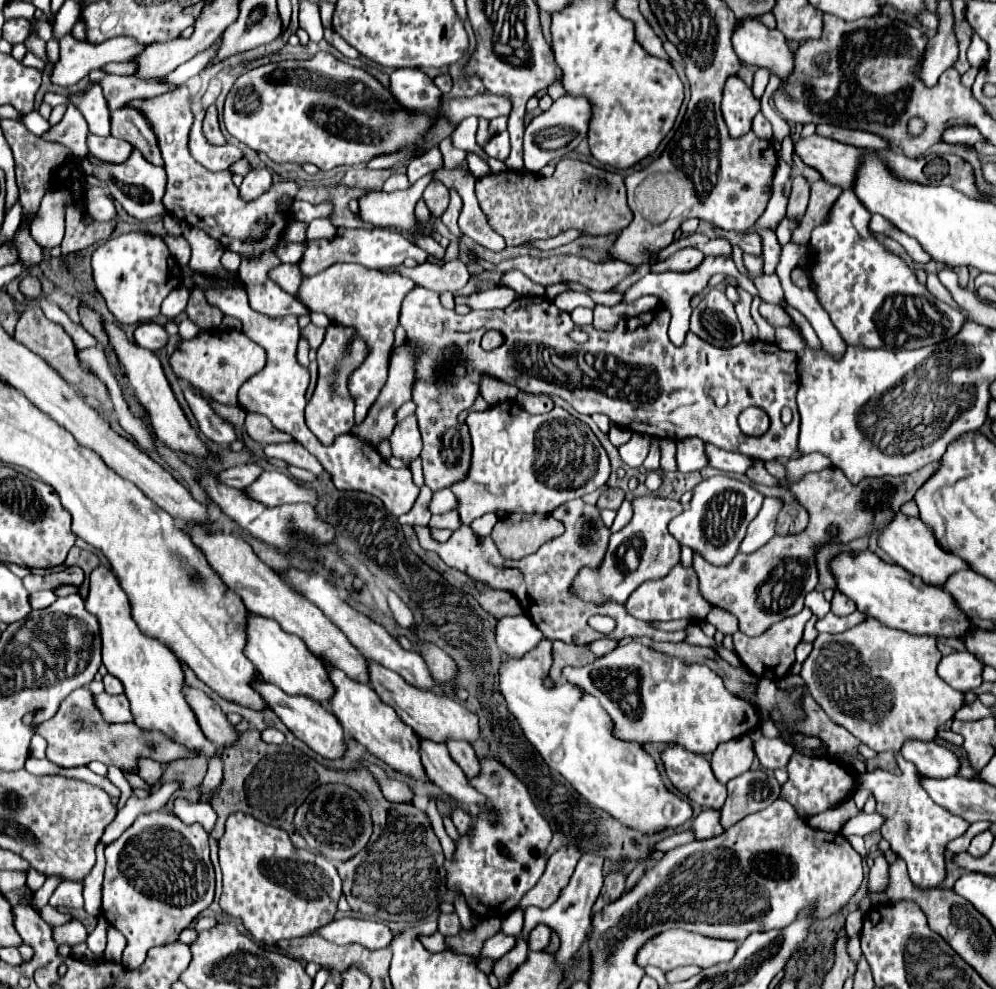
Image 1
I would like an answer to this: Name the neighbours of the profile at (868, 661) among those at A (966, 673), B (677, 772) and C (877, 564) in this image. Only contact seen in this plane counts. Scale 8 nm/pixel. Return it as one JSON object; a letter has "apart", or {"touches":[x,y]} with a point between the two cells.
{"A":{"touches":[944,680]},"B":"apart","C":{"touches":[898,628]}}

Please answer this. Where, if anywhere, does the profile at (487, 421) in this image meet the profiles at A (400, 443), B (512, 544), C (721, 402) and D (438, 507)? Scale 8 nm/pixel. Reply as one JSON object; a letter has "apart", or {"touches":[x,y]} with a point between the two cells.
{"A":"apart","B":{"touches":[529,513]},"C":{"touches":[470,456]},"D":{"touches":[455,497]}}

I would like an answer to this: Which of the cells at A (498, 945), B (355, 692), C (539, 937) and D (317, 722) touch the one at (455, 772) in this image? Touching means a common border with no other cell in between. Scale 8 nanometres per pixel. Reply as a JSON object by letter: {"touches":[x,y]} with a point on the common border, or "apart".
{"A":"apart","B":{"touches":[420,758]},"C":"apart","D":"apart"}

